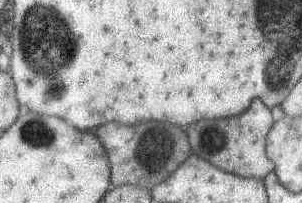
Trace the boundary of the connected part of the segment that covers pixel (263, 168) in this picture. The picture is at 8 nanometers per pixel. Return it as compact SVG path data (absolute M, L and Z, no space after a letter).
M253 99L251 107L241 115L225 119L213 119L213 121L199 121L199 123L188 125L185 130L188 133L188 140L193 154L197 154L223 171L244 178L259 178L263 180L269 172L274 171L274 163L266 154L266 139L273 124L271 109L267 109L267 105L261 99Z

